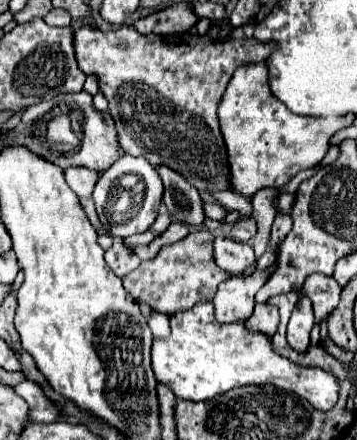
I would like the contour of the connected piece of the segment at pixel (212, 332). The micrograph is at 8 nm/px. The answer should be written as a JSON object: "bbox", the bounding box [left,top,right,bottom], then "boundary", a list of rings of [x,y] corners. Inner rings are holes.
{"bbox":[152,301,340,411],"boundary":[[[208,301],[194,305],[186,313],[174,313],[170,327],[172,333],[168,339],[154,339],[152,343],[152,369],[156,379],[170,385],[180,399],[206,401],[240,385],[270,383],[308,399],[318,411],[330,411],[338,403],[340,383],[332,373],[320,367],[296,365],[274,349],[270,337],[246,329],[242,321],[230,325],[218,323],[214,305]]]}

